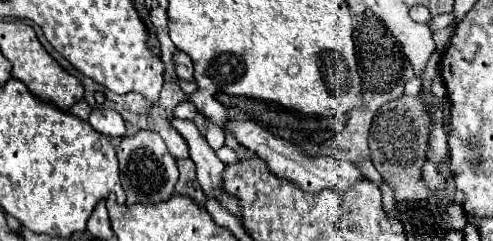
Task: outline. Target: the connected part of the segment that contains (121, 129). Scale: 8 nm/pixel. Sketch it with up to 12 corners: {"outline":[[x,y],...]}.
{"outline":[[93,109],[89,125],[107,137],[125,135],[113,109]]}

